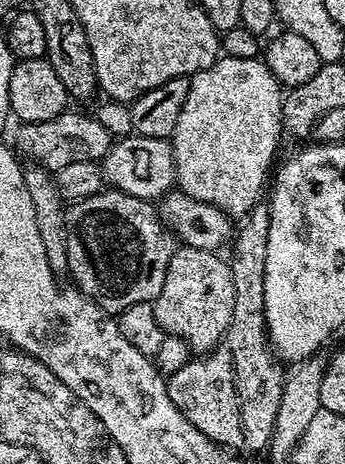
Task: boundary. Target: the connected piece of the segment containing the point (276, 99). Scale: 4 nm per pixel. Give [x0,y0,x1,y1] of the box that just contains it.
[171,55,283,218]

